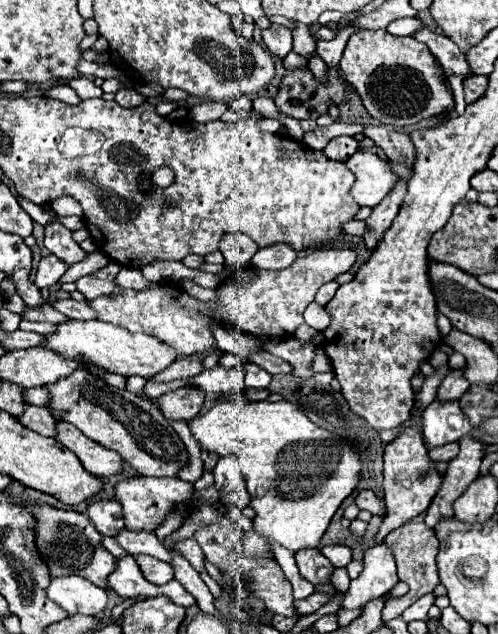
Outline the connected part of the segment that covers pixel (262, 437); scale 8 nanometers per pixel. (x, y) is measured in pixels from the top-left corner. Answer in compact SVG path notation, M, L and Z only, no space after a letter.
M240 397L223 400L217 402L207 414L199 414L187 420L187 426L195 440L201 444L203 452L215 454L217 458L235 454L241 462L241 472L247 480L247 488L251 494L249 506L255 510L253 528L243 534L241 552L251 558L273 558L273 548L269 544L271 540L279 542L291 552L317 548L333 514L359 482L359 454L349 444L343 444L337 434L315 426L307 416L303 416L303 412L295 404L287 400L250 402Z

